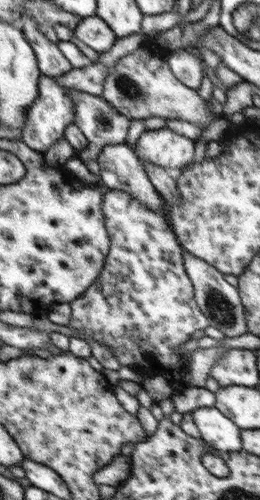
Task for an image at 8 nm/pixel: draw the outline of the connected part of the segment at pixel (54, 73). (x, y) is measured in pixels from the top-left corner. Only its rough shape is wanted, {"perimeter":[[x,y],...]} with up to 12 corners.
{"perimeter":[[33,18],[18,24],[36,52],[41,74],[55,78],[73,66]]}

